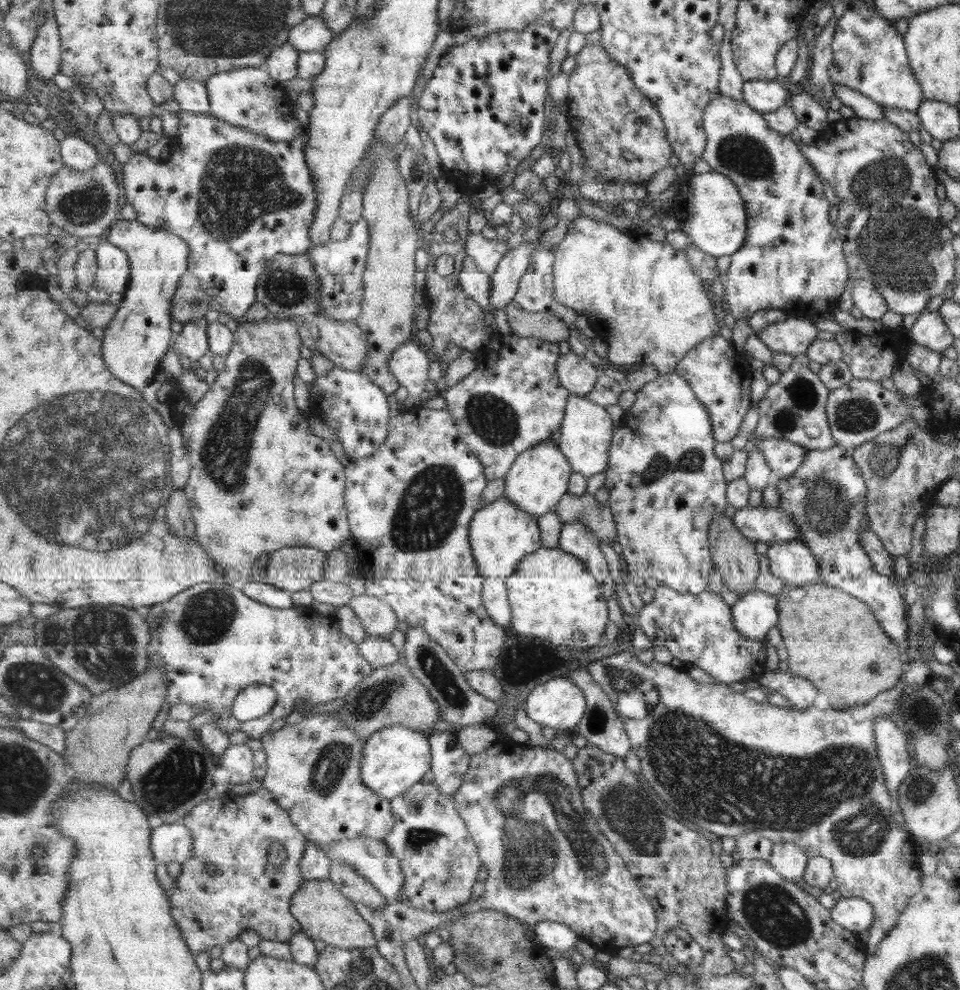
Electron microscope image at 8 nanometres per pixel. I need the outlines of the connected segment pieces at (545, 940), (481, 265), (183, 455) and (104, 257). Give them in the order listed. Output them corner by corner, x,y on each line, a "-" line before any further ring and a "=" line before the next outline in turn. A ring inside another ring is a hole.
541,921
533,926
533,935
541,945
559,952
575,948
581,937
562,922
=
473,233
464,238
464,241
467,242
465,247
467,247
468,257
475,259
477,268
489,275
497,270
501,259
509,252
507,239
501,242
499,240
487,240
483,234
=
181,426
170,429
170,476
175,488
184,489
190,479
192,469
190,454
186,451
=
94,243
97,250
98,271
96,272
96,284
98,289
103,289
109,294
125,292
130,282
132,268
130,256
115,244

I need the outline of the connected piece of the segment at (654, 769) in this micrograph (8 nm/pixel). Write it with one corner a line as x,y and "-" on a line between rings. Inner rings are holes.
637,650
610,655
599,660
599,664
595,662
589,672
616,704
615,710
620,714
625,732
631,740
631,751
635,751
641,759
642,779
648,782
668,806
679,812
677,816
684,818
694,828
699,826
702,832
707,832
711,837
736,837
738,834
754,832
772,843
795,843
808,858
826,858
831,863
832,878
840,896
862,898
872,906
872,921
866,930
869,941
864,946
865,954
875,952
879,942
898,921
907,901
919,890
921,873
916,859
915,840
903,827
897,827
889,812
891,798
876,757
871,723
877,718
890,719
897,710
901,692
908,686
927,685
933,677
928,666
919,658
913,658
893,688
877,694
863,705
843,710
831,707
820,710
814,706
795,710
771,706
769,703
757,704
739,692
731,692
723,684
698,684
685,669
654,660
648,665
643,664
637,660
637,655
-
639,679
651,681
661,695
659,704
649,712
647,718
641,720
619,712
619,706
623,704
621,692
641,696
637,694

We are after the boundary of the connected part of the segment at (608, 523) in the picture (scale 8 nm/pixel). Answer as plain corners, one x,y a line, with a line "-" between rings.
568,492
563,495
555,511
564,523
579,521
586,524
603,543
618,540
618,523
613,510
607,502
597,502
595,495
579,496

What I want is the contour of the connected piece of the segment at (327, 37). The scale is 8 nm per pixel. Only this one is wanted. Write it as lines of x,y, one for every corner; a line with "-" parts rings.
314,15
291,29
288,43
295,45
300,52
324,52
334,38
334,32
328,28
326,20

